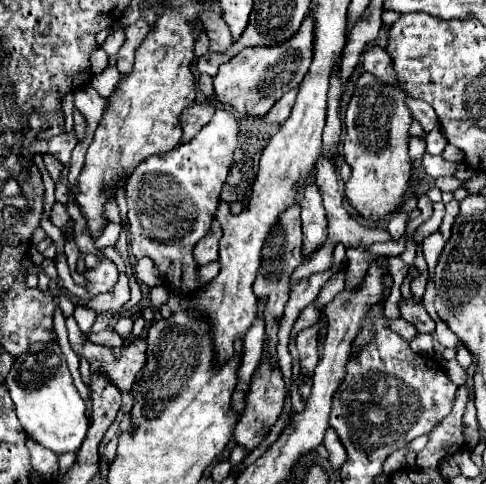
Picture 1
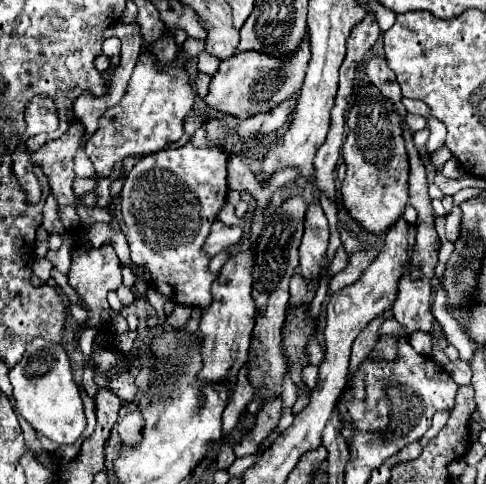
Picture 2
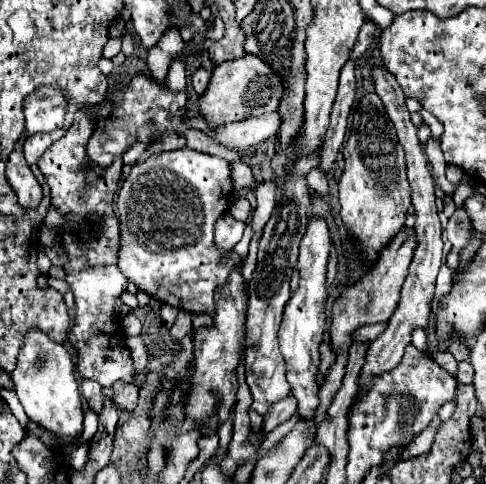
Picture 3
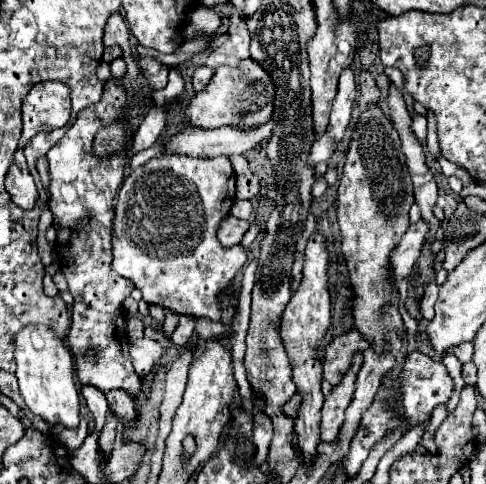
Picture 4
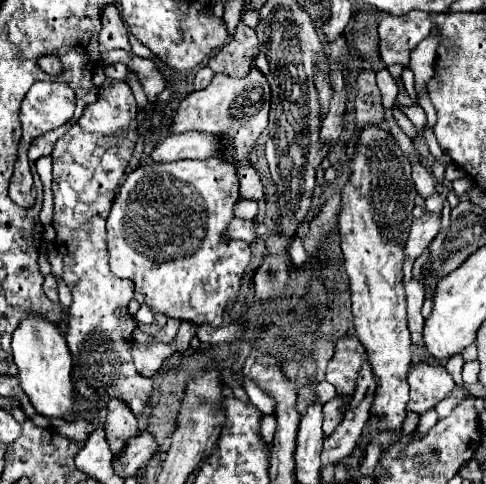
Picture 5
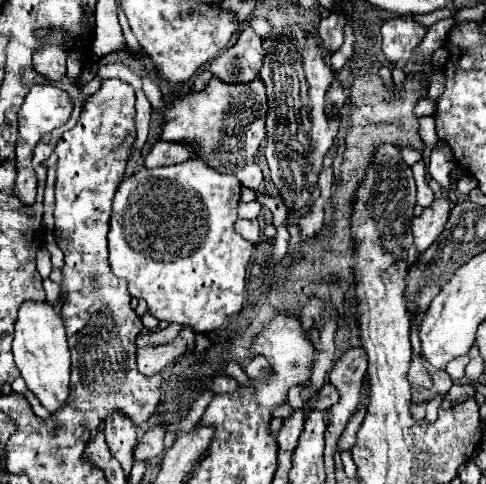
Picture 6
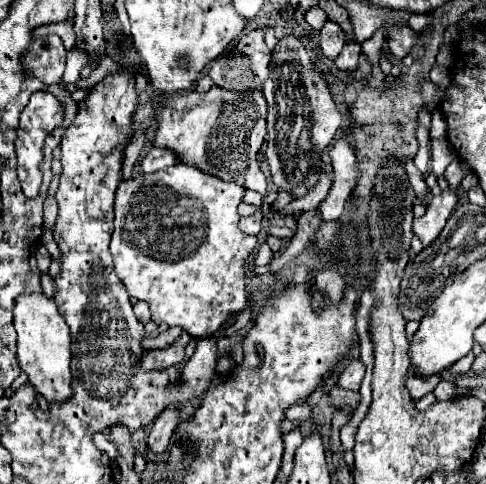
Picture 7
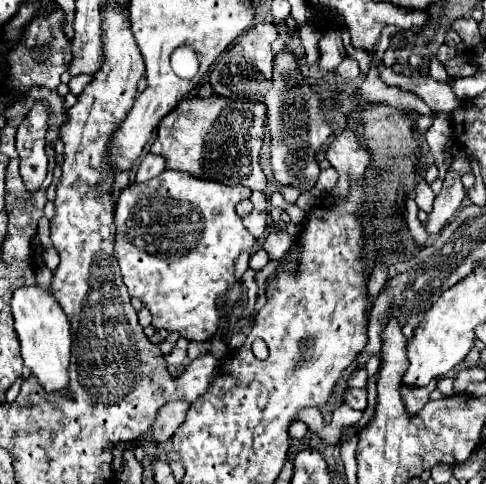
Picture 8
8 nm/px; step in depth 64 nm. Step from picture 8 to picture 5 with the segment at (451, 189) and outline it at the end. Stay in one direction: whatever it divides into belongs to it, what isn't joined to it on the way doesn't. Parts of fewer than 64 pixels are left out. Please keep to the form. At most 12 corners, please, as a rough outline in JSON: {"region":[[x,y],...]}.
{"region":[[432,212],[416,218],[404,246],[404,258],[416,260],[440,230]]}

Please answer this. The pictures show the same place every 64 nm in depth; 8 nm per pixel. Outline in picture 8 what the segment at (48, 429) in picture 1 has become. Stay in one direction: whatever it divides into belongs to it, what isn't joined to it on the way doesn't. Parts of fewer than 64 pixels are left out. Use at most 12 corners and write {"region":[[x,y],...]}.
{"region":[[40,286],[12,296],[24,366],[68,392],[70,322]]}

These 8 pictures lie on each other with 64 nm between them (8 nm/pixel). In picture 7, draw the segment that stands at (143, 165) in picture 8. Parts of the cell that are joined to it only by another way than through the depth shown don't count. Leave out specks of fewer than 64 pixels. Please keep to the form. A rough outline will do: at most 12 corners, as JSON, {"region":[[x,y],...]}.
{"region":[[150,148],[140,164],[142,172],[156,172],[178,164],[176,152]]}

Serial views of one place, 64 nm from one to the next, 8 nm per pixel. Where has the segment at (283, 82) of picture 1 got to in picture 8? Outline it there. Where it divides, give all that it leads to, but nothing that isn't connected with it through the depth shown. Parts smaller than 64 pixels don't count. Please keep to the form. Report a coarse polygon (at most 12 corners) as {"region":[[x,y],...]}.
{"region":[[188,98],[158,124],[166,168],[264,192],[264,102]]}

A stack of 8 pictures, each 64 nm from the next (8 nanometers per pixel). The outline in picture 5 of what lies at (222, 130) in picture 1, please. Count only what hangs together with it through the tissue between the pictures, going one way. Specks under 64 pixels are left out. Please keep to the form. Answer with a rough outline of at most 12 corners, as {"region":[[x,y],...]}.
{"region":[[224,156],[148,162],[108,216],[152,312],[222,326],[250,262],[224,242]]}

